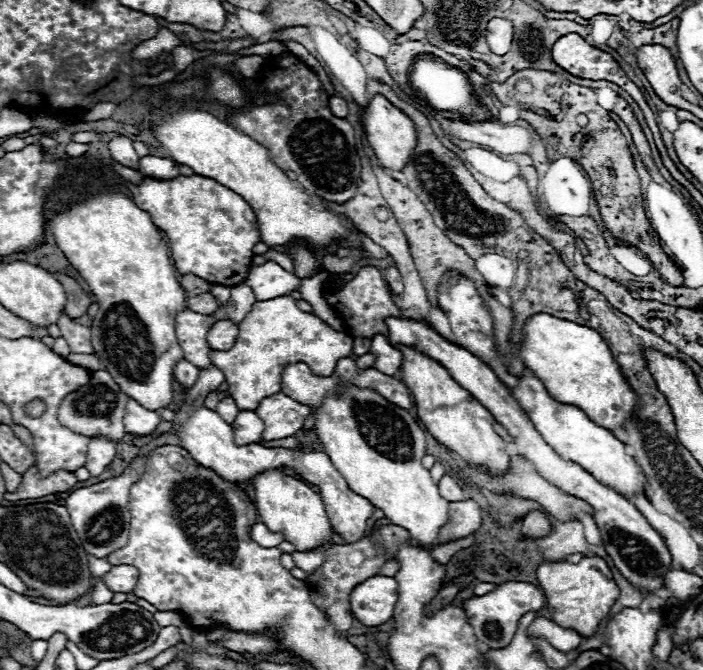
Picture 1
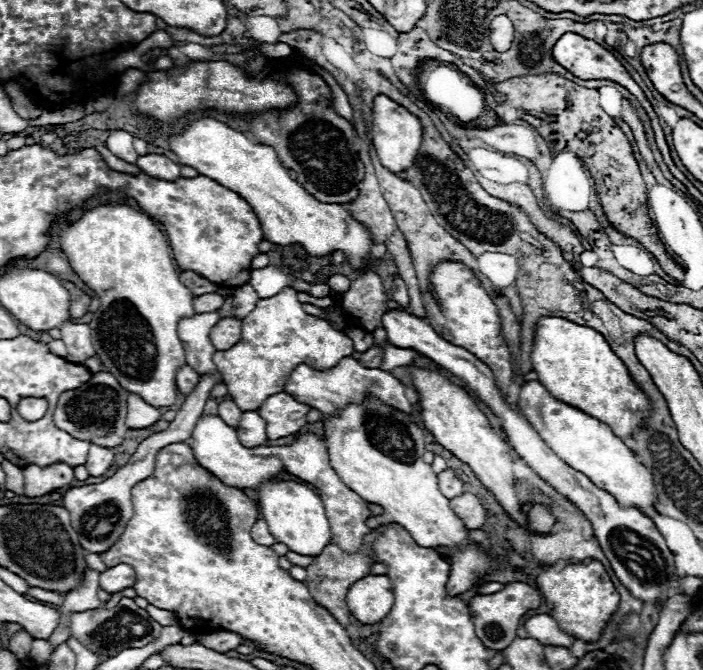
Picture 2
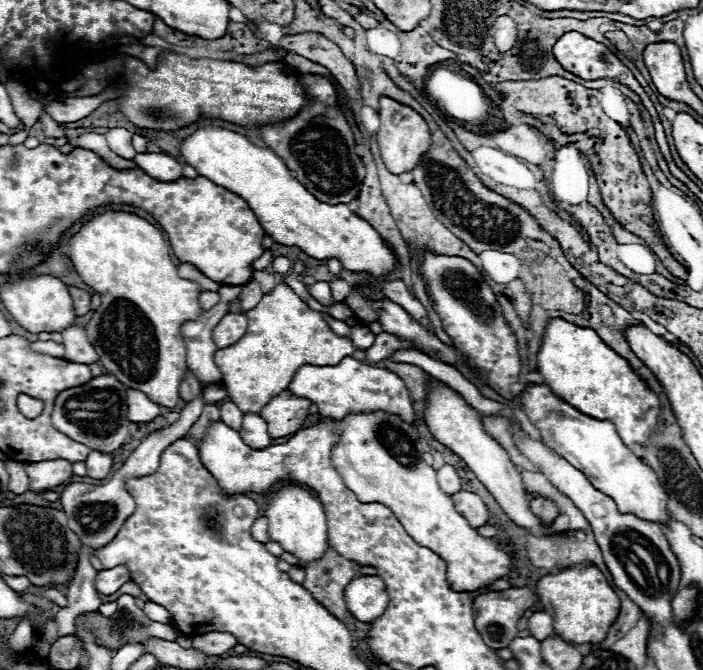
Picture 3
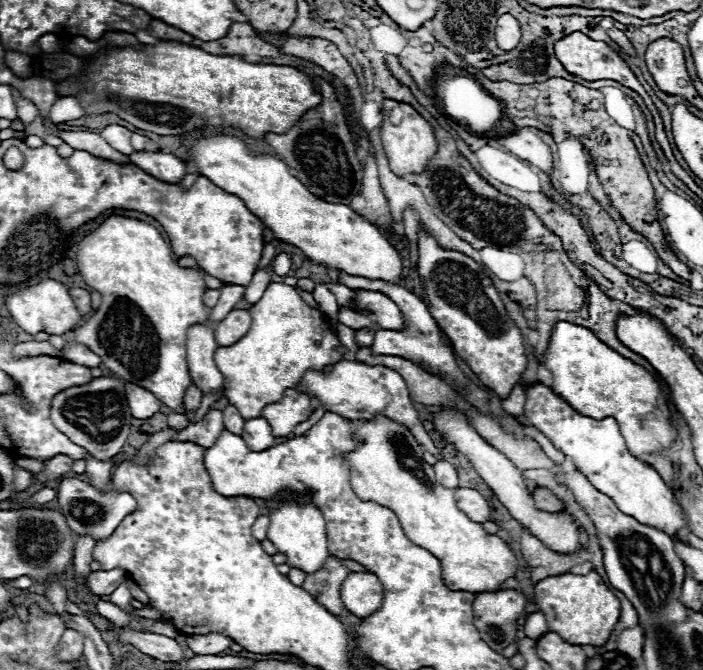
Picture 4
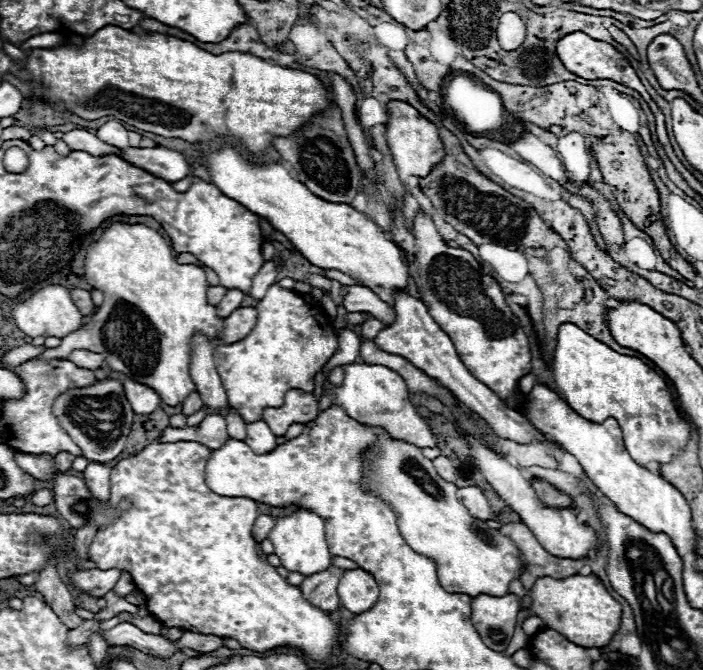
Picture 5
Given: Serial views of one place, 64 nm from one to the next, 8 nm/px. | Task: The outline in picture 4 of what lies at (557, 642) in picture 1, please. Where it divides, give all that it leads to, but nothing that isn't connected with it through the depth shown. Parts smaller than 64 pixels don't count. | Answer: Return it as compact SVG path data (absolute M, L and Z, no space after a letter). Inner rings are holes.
M534 612L528 616L526 620L526 626L524 626L524 632L528 638L542 638L546 632L548 632L548 622L546 622L546 616L540 614L540 612Z

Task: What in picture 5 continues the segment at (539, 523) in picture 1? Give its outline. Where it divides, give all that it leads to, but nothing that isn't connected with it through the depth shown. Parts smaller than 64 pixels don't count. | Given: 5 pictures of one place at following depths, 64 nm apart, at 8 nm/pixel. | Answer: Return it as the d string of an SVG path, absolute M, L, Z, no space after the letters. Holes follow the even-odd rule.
M532 480L532 488L534 492L538 494L538 498L546 504L546 506L552 506L552 508L570 508L572 506L572 500L558 492L554 486L550 486L548 482L542 482L542 480Z

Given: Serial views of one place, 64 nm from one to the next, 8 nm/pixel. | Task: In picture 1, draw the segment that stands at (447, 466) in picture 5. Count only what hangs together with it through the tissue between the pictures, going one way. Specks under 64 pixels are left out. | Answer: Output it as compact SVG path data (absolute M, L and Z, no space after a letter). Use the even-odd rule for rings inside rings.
M446 474L446 476L440 480L438 488L440 488L440 496L442 496L444 500L448 500L448 502L460 502L460 498L464 498L464 492L462 492L460 484L458 484L450 474Z

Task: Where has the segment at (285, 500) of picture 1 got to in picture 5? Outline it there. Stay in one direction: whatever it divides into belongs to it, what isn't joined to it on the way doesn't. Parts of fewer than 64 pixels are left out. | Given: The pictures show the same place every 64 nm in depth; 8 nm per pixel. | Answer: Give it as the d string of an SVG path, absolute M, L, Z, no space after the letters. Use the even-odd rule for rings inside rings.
M294 510L286 516L276 518L276 524L270 530L268 540L274 544L274 554L282 560L282 566L288 568L290 572L312 576L330 566L332 554L324 538L324 520L310 510Z

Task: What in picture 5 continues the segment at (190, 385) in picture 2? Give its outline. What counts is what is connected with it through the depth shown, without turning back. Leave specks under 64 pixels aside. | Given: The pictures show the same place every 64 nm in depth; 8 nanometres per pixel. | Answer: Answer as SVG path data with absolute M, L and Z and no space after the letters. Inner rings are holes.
M194 390L194 392L190 392L190 394L188 394L188 398L182 402L182 412L184 412L186 416L190 416L190 414L198 412L202 406L204 406L204 402L202 402L200 394Z

